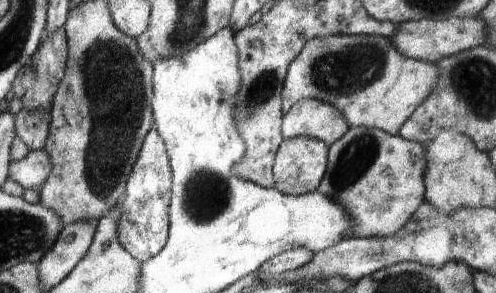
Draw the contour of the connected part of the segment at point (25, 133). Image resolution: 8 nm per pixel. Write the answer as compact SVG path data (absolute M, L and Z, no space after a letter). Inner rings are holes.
M26 109L17 116L17 132L32 152L44 151L51 134L53 109Z

